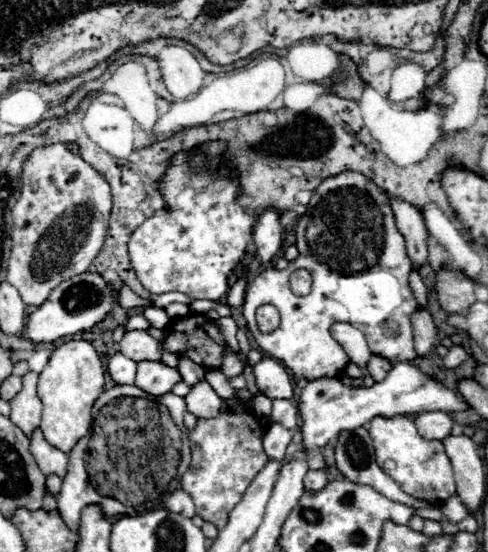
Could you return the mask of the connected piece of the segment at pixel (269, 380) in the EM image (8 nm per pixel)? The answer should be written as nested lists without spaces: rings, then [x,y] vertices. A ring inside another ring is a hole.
[[[264,356],[258,364],[254,364],[252,370],[258,390],[270,400],[292,396],[292,378],[278,360]]]

